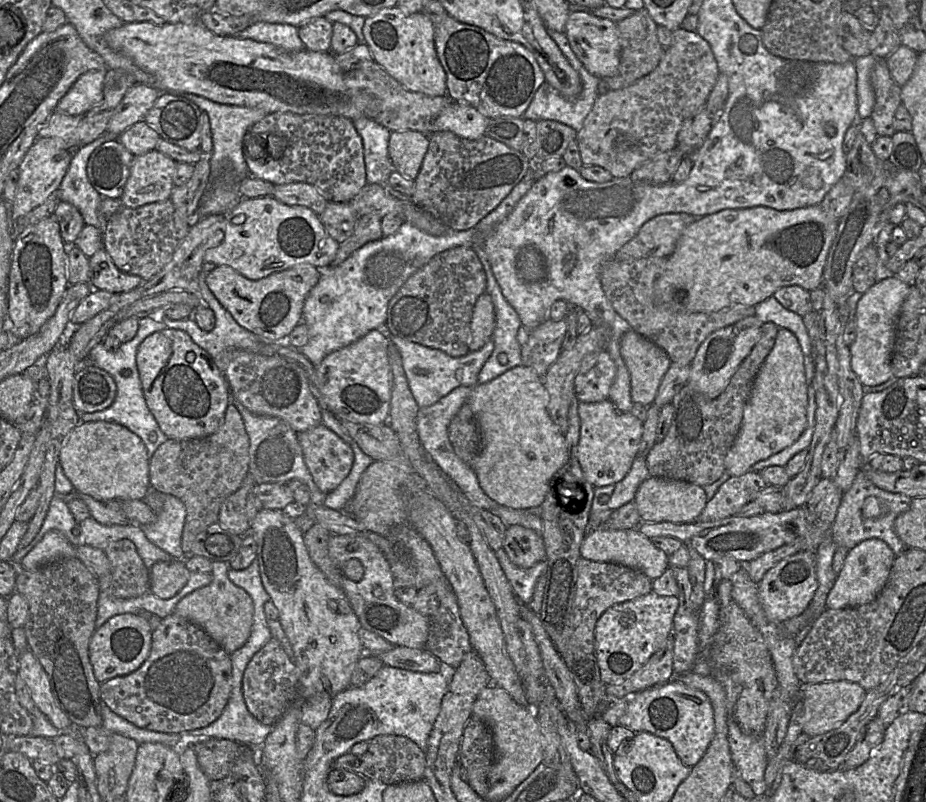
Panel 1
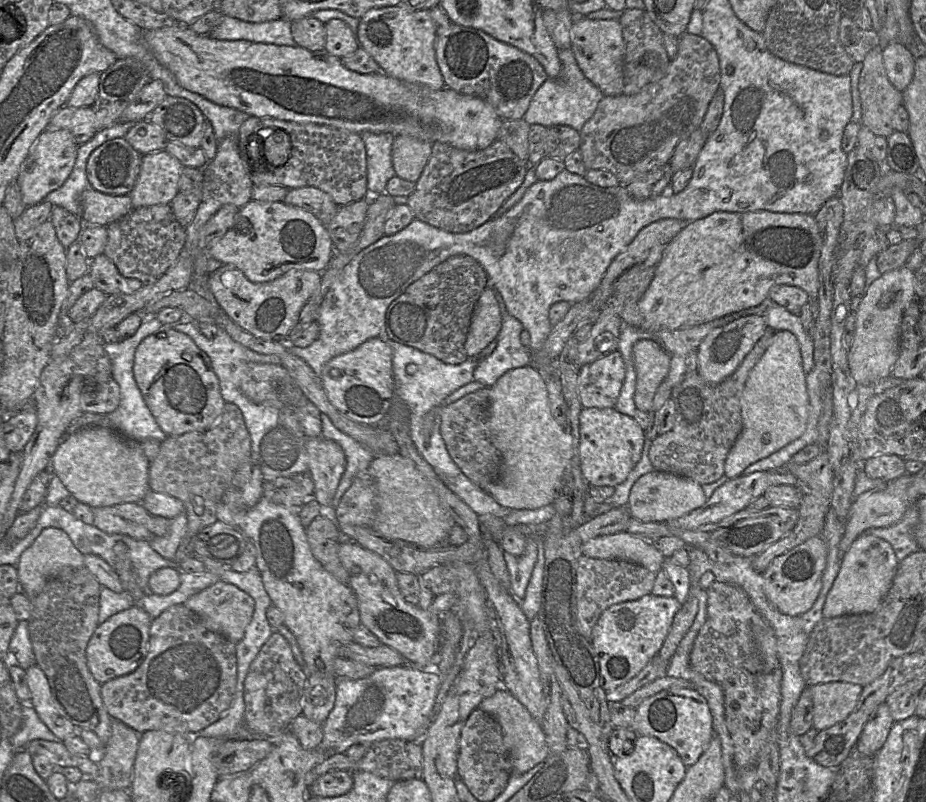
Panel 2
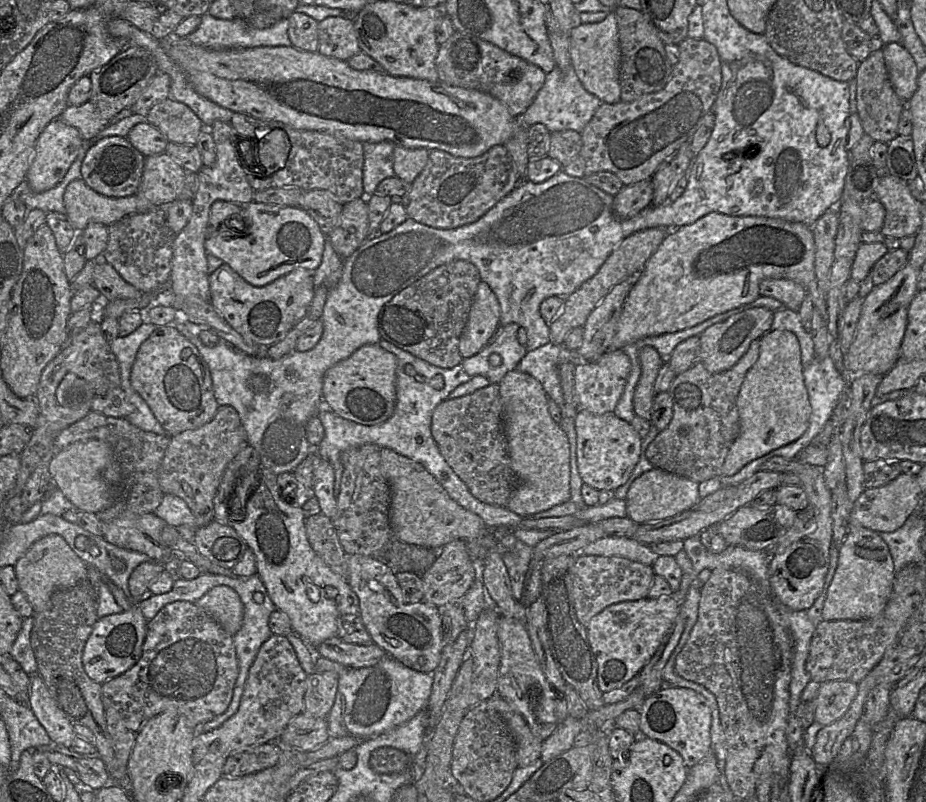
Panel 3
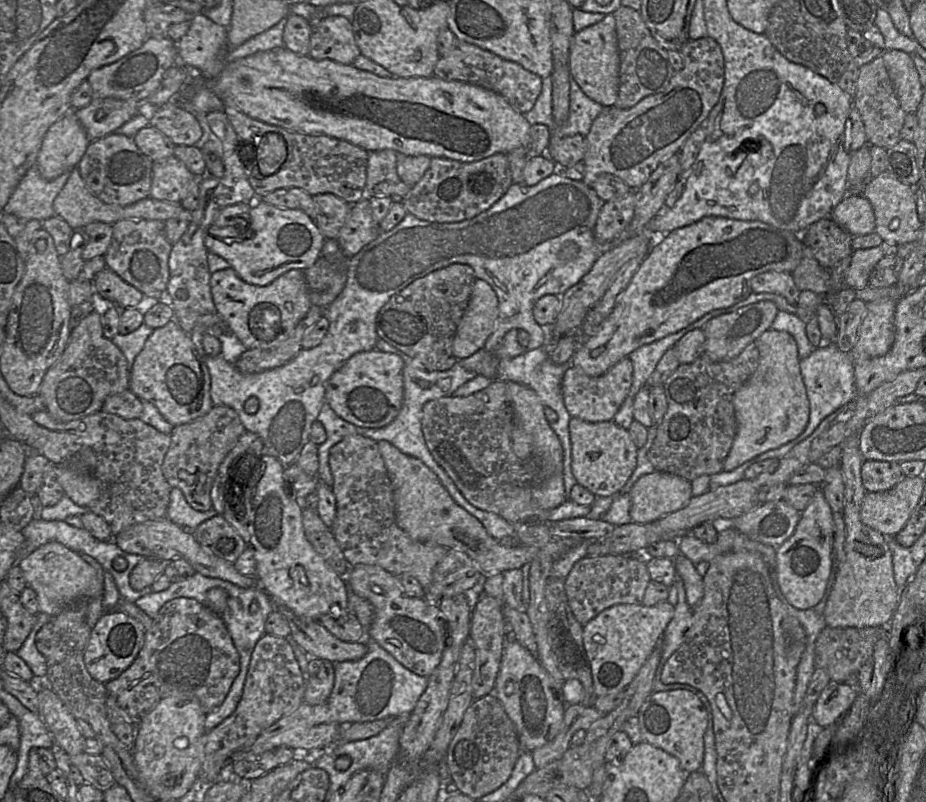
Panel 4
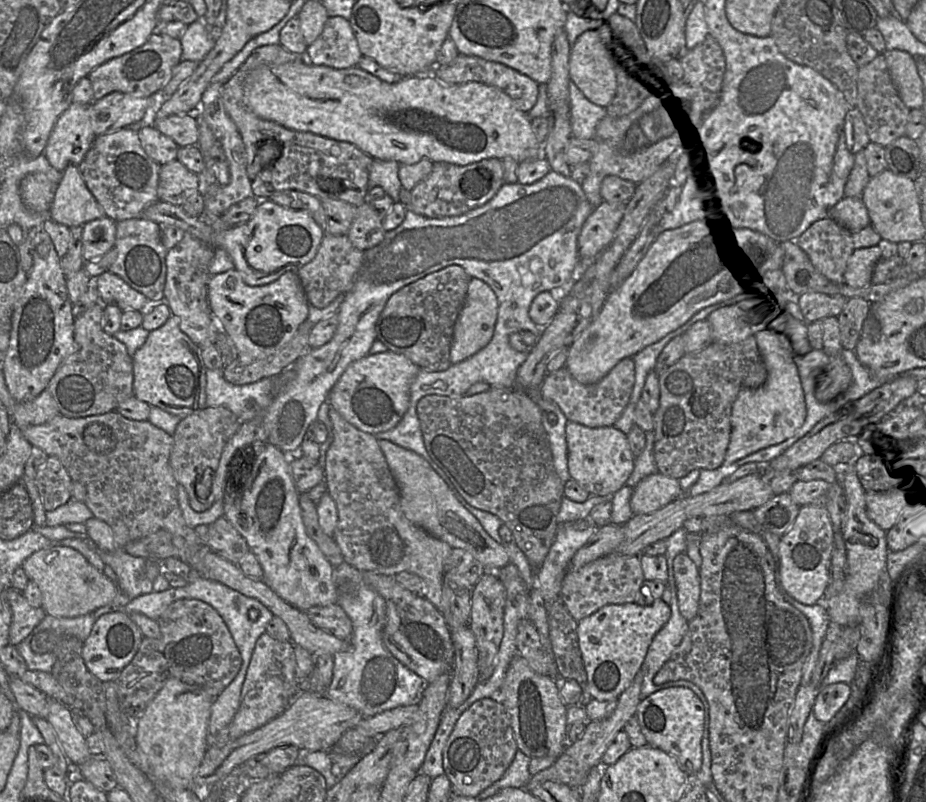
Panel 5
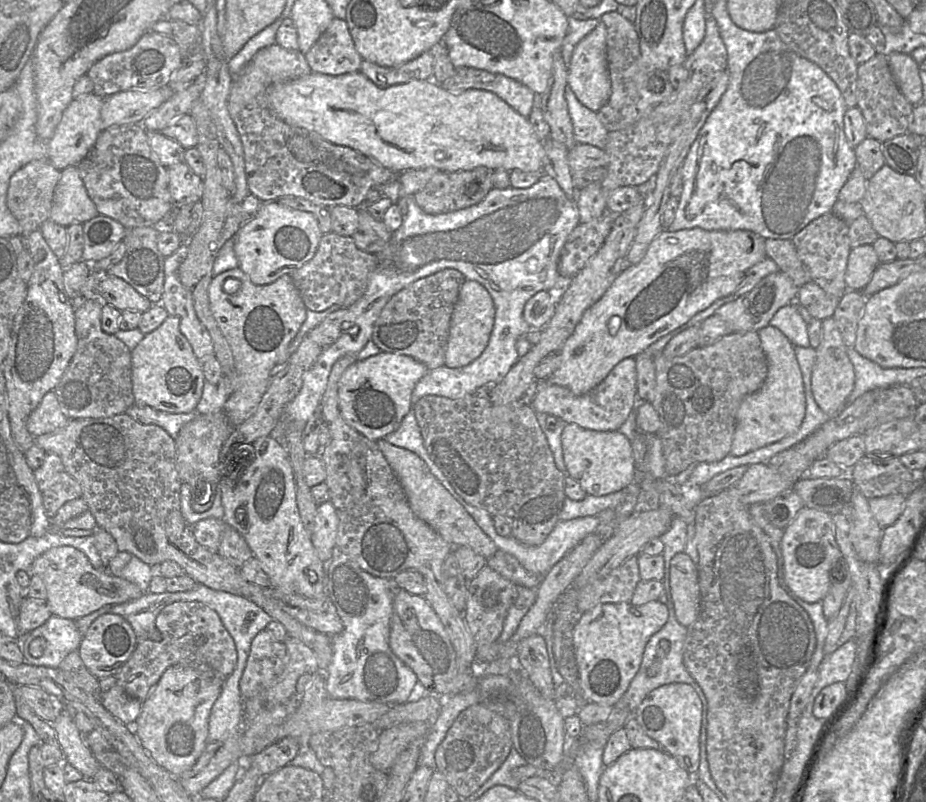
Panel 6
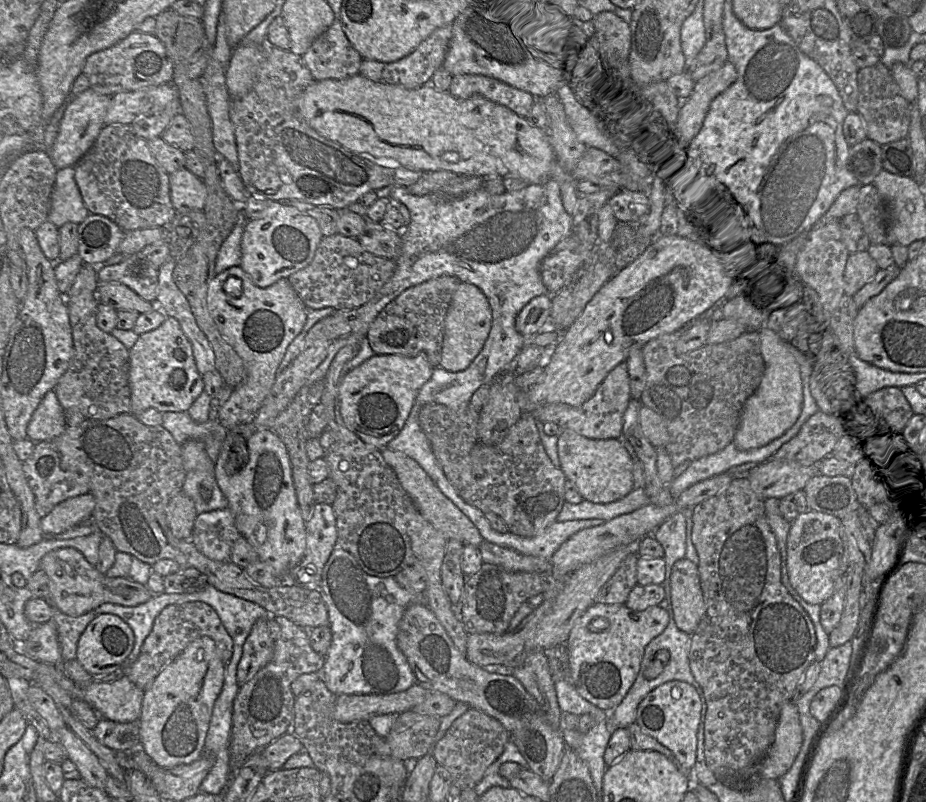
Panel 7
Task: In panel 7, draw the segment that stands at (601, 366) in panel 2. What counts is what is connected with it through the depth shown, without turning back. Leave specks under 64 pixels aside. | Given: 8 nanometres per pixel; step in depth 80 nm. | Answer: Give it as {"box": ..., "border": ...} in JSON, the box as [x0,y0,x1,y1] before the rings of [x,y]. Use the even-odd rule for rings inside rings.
{"box":[533,361,631,439],"border":[[[626,361],[615,366],[599,384],[594,394],[579,406],[551,403],[537,408],[533,417],[541,422],[554,422],[561,429],[571,429],[590,439],[618,439],[622,434],[623,415],[631,399]]]}

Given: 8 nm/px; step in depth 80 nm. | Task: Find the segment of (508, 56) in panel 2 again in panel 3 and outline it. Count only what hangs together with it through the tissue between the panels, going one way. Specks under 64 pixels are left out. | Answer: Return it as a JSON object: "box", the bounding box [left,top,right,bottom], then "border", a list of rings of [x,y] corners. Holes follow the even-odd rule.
{"box":[436,31,546,118],"border":[[[455,31],[446,42],[439,45],[436,69],[439,81],[450,86],[475,89],[490,94],[504,103],[515,118],[520,118],[526,112],[536,94],[542,88],[546,77],[546,73],[538,66],[514,56],[494,44],[458,31]]]}

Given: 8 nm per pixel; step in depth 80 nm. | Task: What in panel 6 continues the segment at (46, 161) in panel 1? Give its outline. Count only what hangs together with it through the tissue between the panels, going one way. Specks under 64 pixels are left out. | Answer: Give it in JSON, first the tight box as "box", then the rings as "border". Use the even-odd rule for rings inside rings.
{"box":[47,93,104,170],"border":[[[90,93],[75,97],[64,110],[51,138],[47,141],[47,160],[57,170],[77,166],[90,152],[101,130],[101,109],[104,98]]]}

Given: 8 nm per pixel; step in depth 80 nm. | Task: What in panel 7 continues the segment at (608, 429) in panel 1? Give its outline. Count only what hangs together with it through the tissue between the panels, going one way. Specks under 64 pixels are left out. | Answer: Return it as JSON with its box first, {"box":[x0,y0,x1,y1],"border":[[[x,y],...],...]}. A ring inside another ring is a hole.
{"box":[557,429,633,503],"border":[[[561,429],[557,452],[560,469],[572,481],[583,499],[593,503],[610,503],[633,490],[633,461],[619,439],[590,439],[571,429]]]}

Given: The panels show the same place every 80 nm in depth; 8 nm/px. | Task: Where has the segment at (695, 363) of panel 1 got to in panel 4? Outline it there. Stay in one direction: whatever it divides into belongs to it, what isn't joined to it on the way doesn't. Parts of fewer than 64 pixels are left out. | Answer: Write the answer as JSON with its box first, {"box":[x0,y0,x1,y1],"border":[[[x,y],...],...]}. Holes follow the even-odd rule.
{"box":[702,301,778,361],"border":[[[759,301],[743,306],[732,313],[710,319],[702,328],[705,334],[705,354],[714,361],[735,358],[748,344],[754,342],[763,332],[771,329],[778,311],[774,302]]]}

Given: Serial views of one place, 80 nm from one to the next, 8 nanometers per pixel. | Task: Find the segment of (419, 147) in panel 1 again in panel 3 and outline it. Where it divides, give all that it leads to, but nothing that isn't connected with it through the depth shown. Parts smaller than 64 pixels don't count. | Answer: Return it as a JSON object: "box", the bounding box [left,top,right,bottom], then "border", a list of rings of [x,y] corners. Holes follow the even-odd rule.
{"box":[393,148,430,184],"border":[[[394,148],[393,169],[395,176],[412,184],[428,162],[430,151],[425,148]]]}

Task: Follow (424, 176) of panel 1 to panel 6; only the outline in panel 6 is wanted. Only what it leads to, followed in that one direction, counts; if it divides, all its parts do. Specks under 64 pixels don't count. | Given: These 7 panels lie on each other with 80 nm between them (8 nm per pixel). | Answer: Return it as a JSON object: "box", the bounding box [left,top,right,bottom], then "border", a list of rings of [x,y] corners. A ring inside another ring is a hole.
{"box":[413,167,494,214],"border":[[[477,167],[468,171],[437,171],[426,186],[413,195],[427,214],[442,214],[479,203],[493,188],[494,170]]]}

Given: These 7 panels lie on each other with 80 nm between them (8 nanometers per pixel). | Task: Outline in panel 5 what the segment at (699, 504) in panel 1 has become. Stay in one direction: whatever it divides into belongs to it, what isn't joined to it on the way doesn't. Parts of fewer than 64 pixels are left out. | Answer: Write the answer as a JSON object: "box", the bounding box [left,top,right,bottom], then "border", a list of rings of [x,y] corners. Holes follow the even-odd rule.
{"box":[631,472,683,514],"border":[[[660,472],[651,474],[633,488],[631,510],[633,514],[650,514],[681,498],[683,493],[678,479]]]}

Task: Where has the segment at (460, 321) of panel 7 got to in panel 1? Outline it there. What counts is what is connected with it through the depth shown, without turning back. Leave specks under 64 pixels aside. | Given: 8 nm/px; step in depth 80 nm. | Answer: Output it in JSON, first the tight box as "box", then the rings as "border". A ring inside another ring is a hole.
{"box":[469,292,495,351],"border":[[[485,292],[477,299],[473,309],[470,323],[469,350],[477,351],[492,339],[495,325],[494,305],[490,295]]]}

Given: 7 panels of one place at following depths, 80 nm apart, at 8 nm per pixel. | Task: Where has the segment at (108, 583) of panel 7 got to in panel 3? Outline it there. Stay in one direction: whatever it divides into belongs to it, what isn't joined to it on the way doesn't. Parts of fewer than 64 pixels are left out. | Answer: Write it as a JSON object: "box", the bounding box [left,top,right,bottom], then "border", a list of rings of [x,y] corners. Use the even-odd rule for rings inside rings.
{"box":[14,534,88,613],"border":[[[50,534],[36,541],[14,567],[19,588],[25,593],[35,613],[46,608],[56,590],[75,586],[88,579],[87,564],[58,534]]]}

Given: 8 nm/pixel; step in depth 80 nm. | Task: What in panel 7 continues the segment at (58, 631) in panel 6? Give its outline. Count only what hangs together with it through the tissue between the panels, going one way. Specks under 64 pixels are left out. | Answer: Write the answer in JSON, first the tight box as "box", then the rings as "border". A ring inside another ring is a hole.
{"box":[19,621,64,666],"border":[[[49,621],[36,625],[19,649],[27,657],[42,663],[60,666],[64,661],[58,642],[56,623]]]}

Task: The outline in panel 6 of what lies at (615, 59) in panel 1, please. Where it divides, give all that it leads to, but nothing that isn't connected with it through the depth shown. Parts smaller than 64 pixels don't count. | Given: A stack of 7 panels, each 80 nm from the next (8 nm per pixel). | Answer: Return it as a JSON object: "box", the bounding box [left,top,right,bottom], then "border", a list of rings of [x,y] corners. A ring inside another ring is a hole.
{"box":[568,22,611,112],"border":[[[599,22],[596,28],[576,45],[568,66],[568,86],[580,103],[594,112],[597,112],[607,102],[611,94],[611,82],[607,67],[606,36],[606,26]]]}

